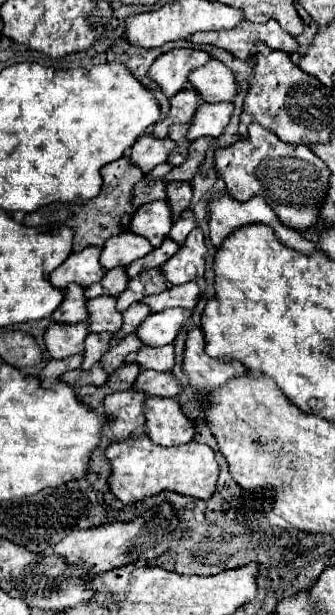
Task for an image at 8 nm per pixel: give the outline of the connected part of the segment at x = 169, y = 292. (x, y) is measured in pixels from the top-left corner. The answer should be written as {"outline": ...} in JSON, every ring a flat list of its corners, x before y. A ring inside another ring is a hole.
{"outline":[[197,278,191,280,187,284,179,284,179,286,171,286,161,294,153,294,153,296,145,296,143,302,151,306,153,312,161,312,165,308,173,308,173,306,181,306,181,308,195,308,199,298,203,296,205,290,205,280]]}

